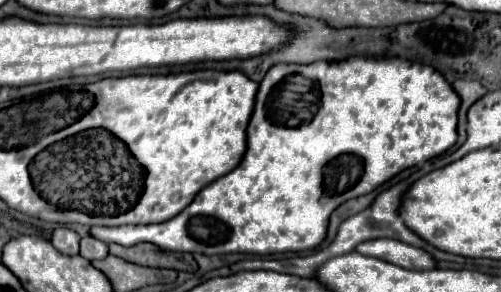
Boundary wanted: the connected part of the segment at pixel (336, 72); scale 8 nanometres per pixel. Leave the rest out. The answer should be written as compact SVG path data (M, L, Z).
M351 58L351 62L315 62L315 66L273 66L263 82L259 84L257 92L257 102L255 110L247 128L247 152L241 160L241 164L229 172L223 178L217 178L209 186L205 186L195 200L175 218L161 222L161 224L147 224L147 226L117 226L117 228L103 228L103 226L93 226L89 234L93 238L99 238L105 244L121 244L121 246L135 246L139 242L151 242L157 246L163 246L163 250L171 252L199 252L205 256L213 254L231 254L231 252L243 252L243 254L281 254L281 252L303 252L303 250L313 250L317 248L325 236L327 236L327 226L329 226L329 216L331 212L341 206L343 202L369 194L383 182L391 180L399 172L425 162L429 158L435 158L449 150L457 142L457 110L459 110L459 96L455 90L451 90L451 84L431 66L407 62L403 58L391 58L391 62L371 62L371 58Z

